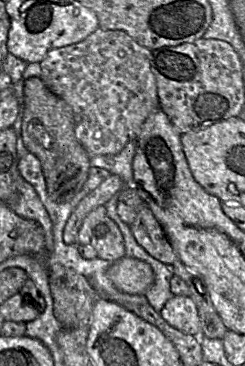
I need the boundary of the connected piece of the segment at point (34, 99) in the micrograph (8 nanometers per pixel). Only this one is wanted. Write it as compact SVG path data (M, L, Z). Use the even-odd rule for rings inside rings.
M31 77L24 84L24 112L22 117L21 137L29 153L35 155L41 163L47 193L57 203L70 202L82 190L88 179L91 167L90 158L85 148L75 136L75 122L71 107L54 95L39 77Z

